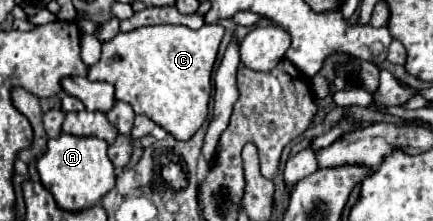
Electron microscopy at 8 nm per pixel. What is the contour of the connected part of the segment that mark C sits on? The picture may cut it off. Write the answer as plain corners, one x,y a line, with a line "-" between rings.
211,24
191,30
187,26
145,26
127,34
117,34
103,44
101,60
89,70
89,80
101,80
115,86
115,98
131,104
135,114
147,114
155,124
167,130
175,140
189,140
205,122
211,98
211,72
223,38
223,26

